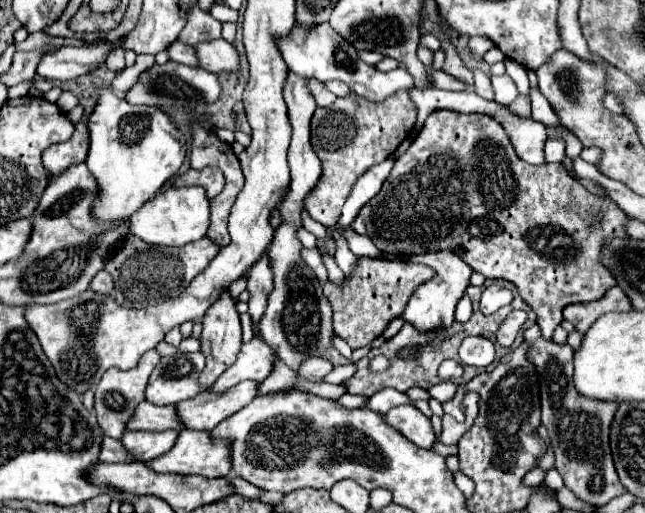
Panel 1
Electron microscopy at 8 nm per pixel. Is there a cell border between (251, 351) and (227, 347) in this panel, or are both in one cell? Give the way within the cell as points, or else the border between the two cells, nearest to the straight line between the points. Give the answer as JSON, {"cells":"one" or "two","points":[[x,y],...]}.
{"cells":"two","points":[[209,390],[212,384],[214,384],[215,379],[218,379],[223,374],[223,371],[226,371],[235,362],[243,343]]}

